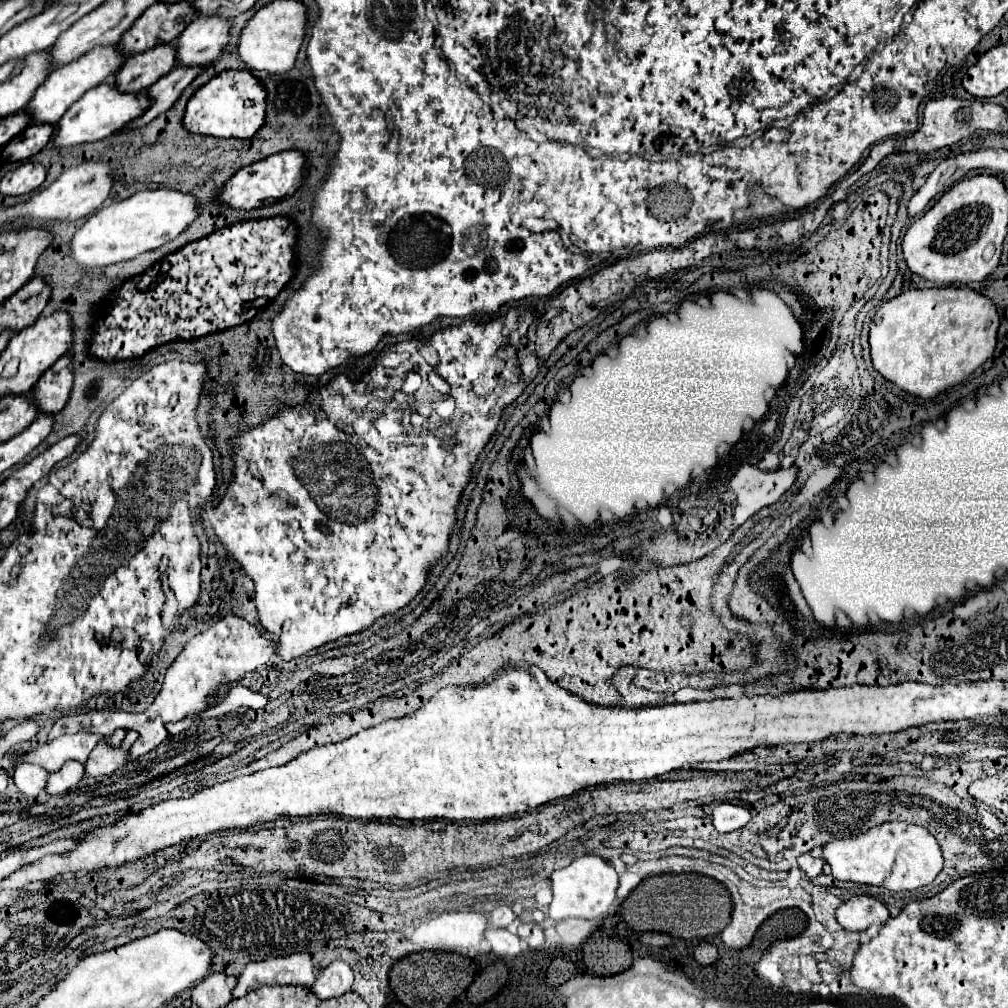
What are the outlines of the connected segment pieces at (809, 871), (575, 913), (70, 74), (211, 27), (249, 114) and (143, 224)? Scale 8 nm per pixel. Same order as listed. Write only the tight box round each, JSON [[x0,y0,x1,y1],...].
[[799,854,823,878],[549,854,617,920],[25,46,125,124],[177,16,231,64],[183,70,265,138],[71,188,199,266]]

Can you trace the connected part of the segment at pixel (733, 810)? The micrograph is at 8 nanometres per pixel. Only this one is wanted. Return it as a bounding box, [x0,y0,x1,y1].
[711,802,751,834]

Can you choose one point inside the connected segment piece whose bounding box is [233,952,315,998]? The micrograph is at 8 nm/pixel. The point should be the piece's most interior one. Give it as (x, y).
(297, 968)

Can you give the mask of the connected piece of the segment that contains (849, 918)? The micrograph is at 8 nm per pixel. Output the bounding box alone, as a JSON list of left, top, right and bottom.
[837,896,887,932]

